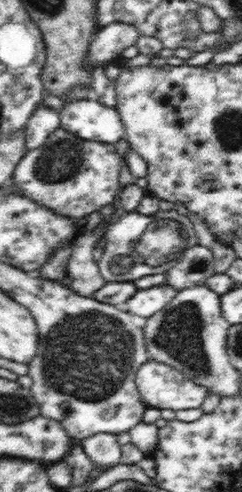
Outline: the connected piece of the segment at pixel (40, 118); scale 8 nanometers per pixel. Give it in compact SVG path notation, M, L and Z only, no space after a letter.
M41 102L37 110L31 114L26 124L26 152L35 150L45 144L45 140L60 128L60 113L44 106Z

